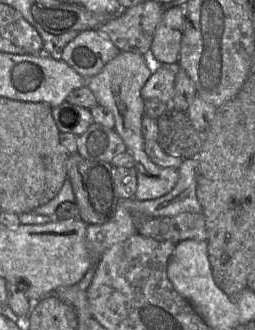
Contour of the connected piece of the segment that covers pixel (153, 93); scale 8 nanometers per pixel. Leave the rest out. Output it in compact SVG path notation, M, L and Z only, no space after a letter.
M147 57L147 64L152 75L141 90L141 96L145 101L159 100L171 103L175 92L176 70L173 67L157 65Z

